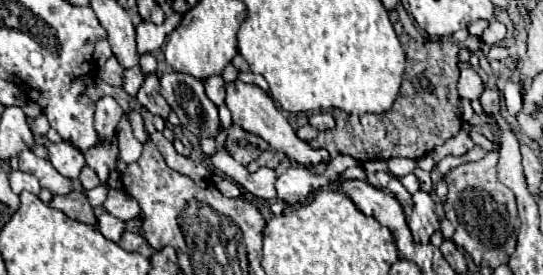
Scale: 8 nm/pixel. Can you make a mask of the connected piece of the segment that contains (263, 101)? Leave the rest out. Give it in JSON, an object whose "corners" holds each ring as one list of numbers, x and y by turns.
{"corners":[[235,81,231,85,227,85,227,97,225,97,225,105,229,107,231,115,233,115,233,123,243,127,247,133,253,133,253,135,259,135,263,137,273,149,277,151,285,151,285,155,297,163,303,163,303,165,311,165,311,163,319,163,323,159,329,157,327,151,323,149,311,149,309,143,301,141,295,131,291,129,291,125,287,123,287,119,279,113,279,109,275,107,273,99,257,85,251,85,251,83,241,83,241,81]]}

